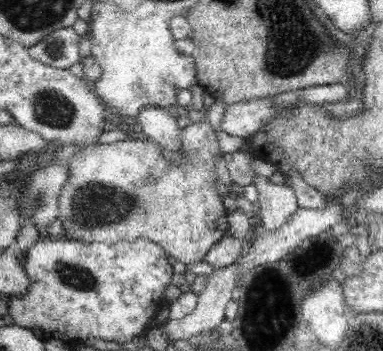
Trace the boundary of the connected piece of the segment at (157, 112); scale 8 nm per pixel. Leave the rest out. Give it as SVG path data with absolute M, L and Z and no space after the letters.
M148 104L142 107L134 122L140 133L154 140L164 150L178 152L180 150L180 132L177 120L172 117L166 108Z

